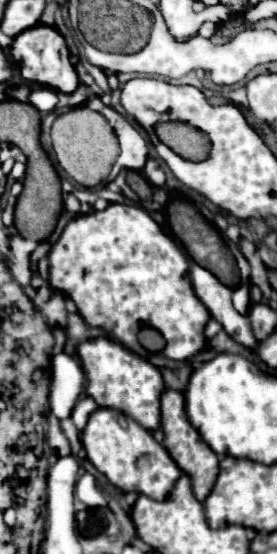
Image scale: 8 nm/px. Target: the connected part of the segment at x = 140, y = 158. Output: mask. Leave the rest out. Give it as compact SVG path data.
M90 98L86 102L86 106L90 110L100 112L110 122L110 126L114 128L114 132L120 140L122 152L120 152L114 168L112 168L110 180L114 180L122 170L140 172L148 160L148 146L146 146L146 140L142 138L142 134L138 130L134 130L134 126L126 118L122 118L114 108L102 104L100 98Z

